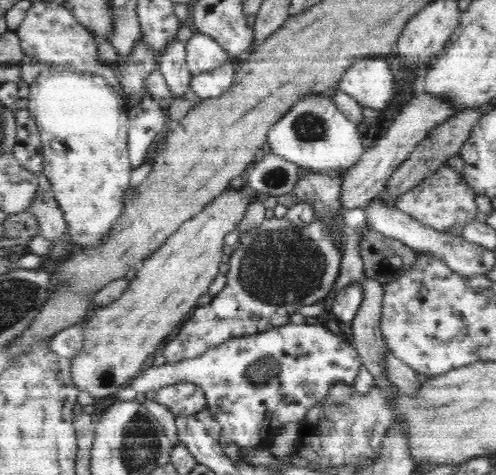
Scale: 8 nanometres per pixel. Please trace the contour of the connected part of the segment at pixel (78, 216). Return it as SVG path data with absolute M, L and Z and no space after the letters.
M49 66L32 84L28 96L30 116L35 120L41 138L44 170L51 184L58 206L62 209L69 230L69 238L82 248L100 244L100 238L112 230L124 212L124 200L129 188L131 167L128 157L128 108L108 82L99 75L78 73L71 67Z

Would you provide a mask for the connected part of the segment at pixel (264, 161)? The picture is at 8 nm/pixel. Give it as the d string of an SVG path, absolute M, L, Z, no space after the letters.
M276 154L260 155L247 170L247 189L255 191L265 200L267 196L280 196L294 192L295 184L306 174L326 174L329 178L346 178L350 168L336 168L336 170L311 170L302 165L294 164Z

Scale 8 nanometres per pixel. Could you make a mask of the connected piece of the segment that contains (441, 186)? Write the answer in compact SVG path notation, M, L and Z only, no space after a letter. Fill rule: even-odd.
M445 163L412 190L398 196L394 206L418 220L420 224L432 227L437 231L448 231L454 226L463 227L466 223L480 217L478 207L474 202L476 195L479 196L462 175L456 173L448 163Z

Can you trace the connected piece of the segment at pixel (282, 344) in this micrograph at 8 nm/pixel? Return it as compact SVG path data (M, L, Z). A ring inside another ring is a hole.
M289 322L288 324L264 331L259 332L258 335L248 335L243 337L236 337L235 339L228 339L226 343L220 344L219 347L211 348L194 359L184 359L178 363L164 363L160 366L147 366L143 371L136 376L128 384L131 384L136 392L150 392L150 390L159 390L168 384L176 384L176 382L190 382L203 389L203 393L206 397L207 408L211 412L211 416L214 420L217 420L221 426L221 435L236 444L240 449L254 448L254 450L260 450L262 447L269 447L274 440L274 436L277 436L277 431L284 426L284 424L292 424L292 422L300 423L302 418L308 414L310 408L314 408L320 404L328 392L332 390L332 386L336 383L350 384L352 387L355 386L354 380L358 376L358 370L360 370L361 360L353 347L353 343L350 339L342 337L340 334L334 334L330 331L324 323L317 324L294 324Z

